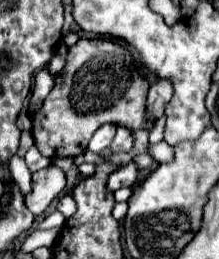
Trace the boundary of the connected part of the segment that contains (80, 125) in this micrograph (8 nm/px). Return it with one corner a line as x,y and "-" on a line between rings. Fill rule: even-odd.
81,37
71,49
63,71
55,79
53,91
43,101
41,111
33,119
33,139
35,147
45,157
77,157
87,151
91,135
103,123
123,125
127,129
145,129
155,127
153,119
147,119
147,89
149,81
139,73
131,53
103,37

